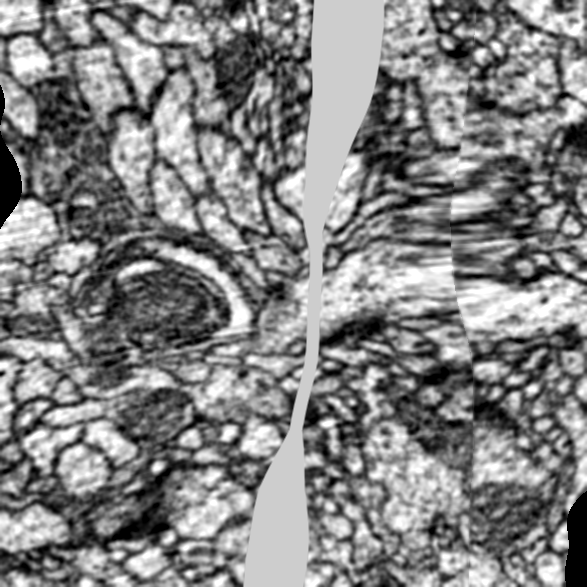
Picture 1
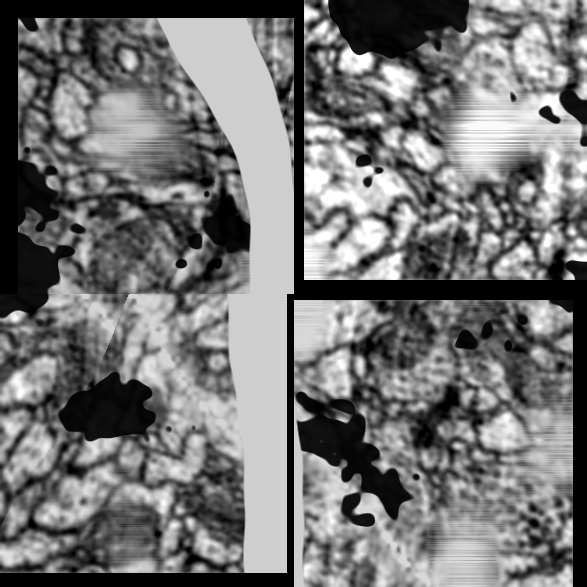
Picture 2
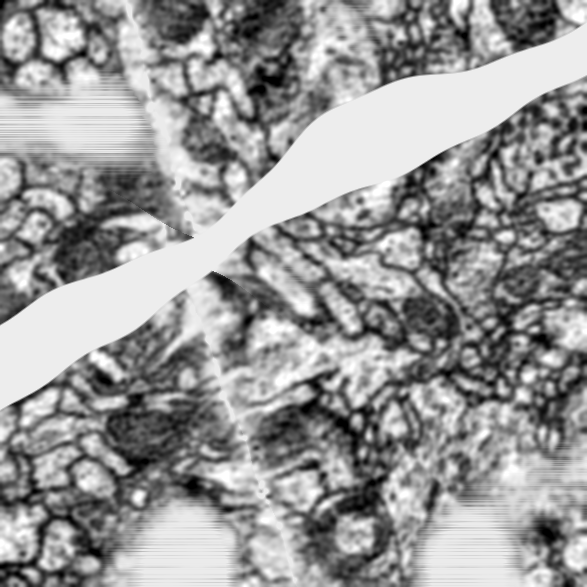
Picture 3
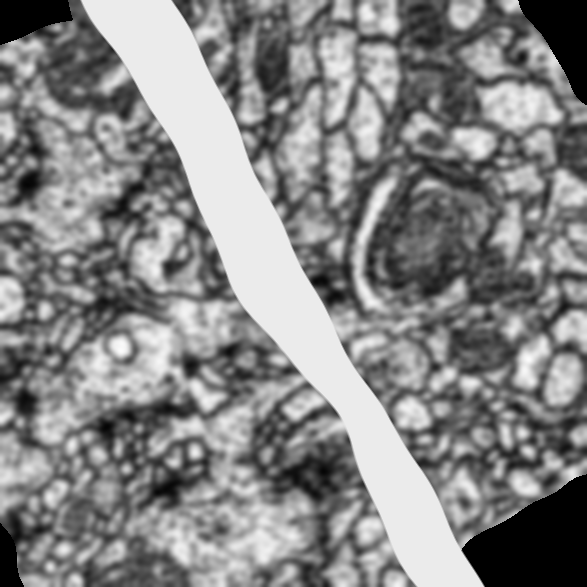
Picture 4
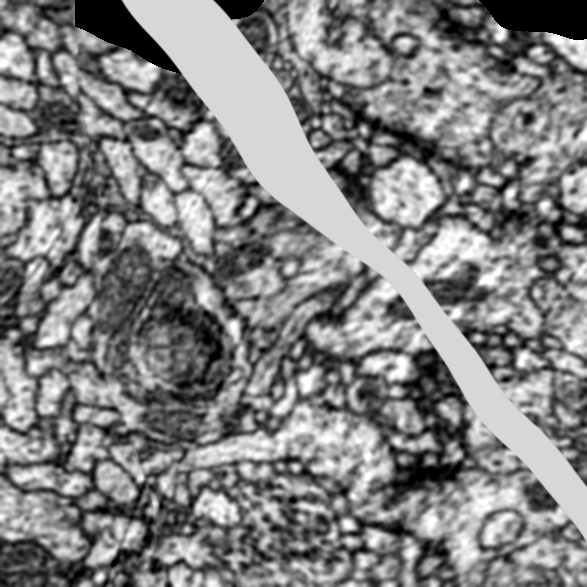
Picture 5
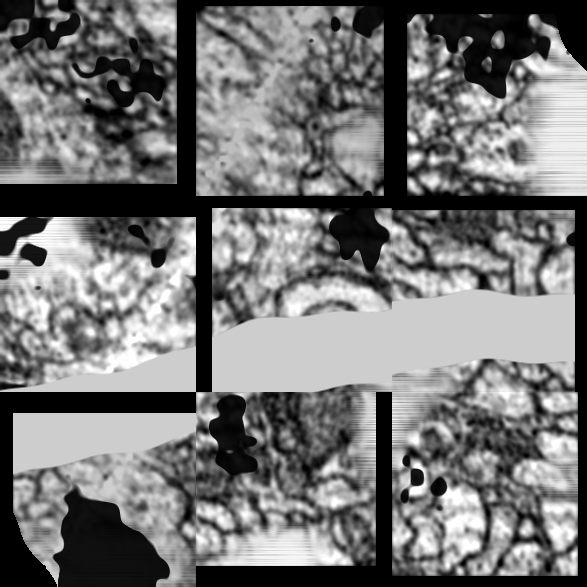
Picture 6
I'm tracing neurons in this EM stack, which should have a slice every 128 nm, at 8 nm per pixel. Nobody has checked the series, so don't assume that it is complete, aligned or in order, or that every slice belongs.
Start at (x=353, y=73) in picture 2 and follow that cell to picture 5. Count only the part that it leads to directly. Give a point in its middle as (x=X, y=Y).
(x=222, y=509)

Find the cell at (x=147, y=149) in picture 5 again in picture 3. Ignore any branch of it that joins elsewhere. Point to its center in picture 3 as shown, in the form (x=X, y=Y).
(x=237, y=184)

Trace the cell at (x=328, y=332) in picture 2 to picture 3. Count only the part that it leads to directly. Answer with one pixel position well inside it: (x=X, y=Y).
(x=421, y=312)

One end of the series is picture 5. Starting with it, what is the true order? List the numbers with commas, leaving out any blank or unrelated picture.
5, 4, 1, 6, 3, 2

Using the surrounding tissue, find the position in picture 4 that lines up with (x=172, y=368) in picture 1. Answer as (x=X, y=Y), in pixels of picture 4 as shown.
(x=454, y=312)

